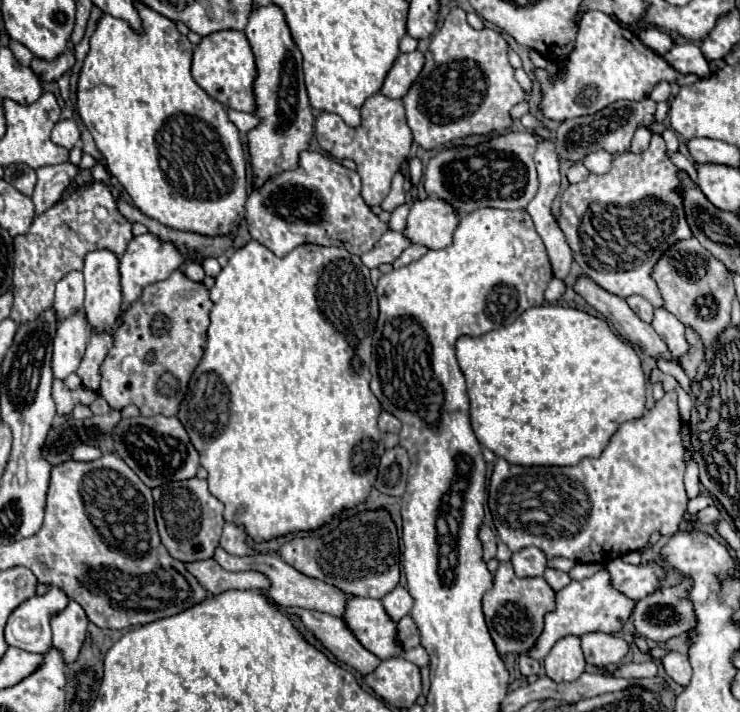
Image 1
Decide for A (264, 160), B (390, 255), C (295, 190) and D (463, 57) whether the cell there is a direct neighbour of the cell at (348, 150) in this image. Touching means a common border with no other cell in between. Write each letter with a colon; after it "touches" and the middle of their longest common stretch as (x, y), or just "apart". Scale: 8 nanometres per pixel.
A: touches (313, 125)
B: apart
C: touches (360, 189)
D: touches (407, 121)

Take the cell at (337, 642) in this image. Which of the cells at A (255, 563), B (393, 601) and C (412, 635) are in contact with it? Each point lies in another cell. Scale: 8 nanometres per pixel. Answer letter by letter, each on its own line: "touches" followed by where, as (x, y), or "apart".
A: touches (316, 611)
B: apart
C: apart

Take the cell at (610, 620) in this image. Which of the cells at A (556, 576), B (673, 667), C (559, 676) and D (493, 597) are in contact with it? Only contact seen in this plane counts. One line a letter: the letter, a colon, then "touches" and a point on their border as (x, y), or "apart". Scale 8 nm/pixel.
A: touches (565, 587)
B: apart
C: touches (559, 641)
D: touches (543, 623)

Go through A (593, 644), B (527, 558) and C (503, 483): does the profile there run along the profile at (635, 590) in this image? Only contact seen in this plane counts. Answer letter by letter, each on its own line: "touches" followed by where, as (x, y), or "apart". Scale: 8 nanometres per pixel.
A: apart
B: apart
C: touches (613, 559)

